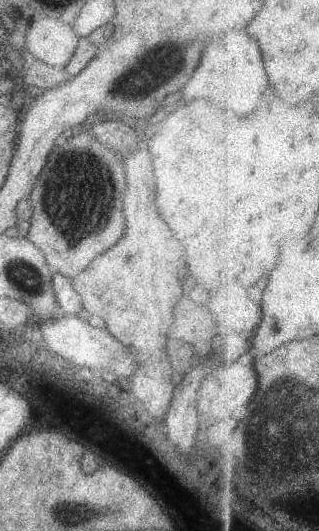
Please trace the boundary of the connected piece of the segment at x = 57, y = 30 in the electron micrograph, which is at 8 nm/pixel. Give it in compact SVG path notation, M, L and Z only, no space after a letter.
M48 17L29 22L25 35L26 49L57 74L73 57L79 38L72 26Z

